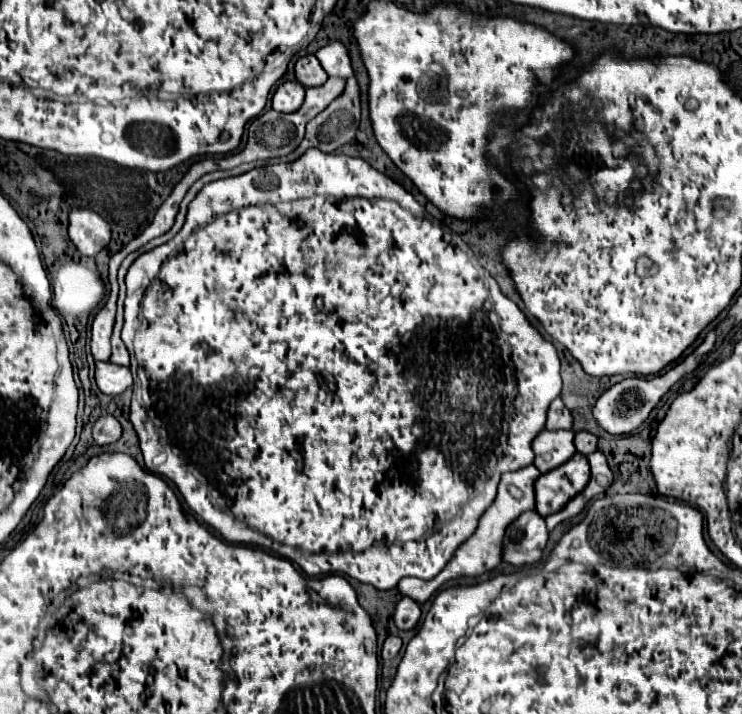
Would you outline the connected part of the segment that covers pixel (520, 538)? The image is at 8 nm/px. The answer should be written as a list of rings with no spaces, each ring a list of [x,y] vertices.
[[[535,511],[519,515],[519,519],[505,529],[501,559],[513,567],[537,563],[547,545],[547,533],[545,519]]]

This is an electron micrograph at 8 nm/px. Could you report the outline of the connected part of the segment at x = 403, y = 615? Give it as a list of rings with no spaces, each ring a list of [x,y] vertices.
[[[403,597],[403,599],[397,603],[397,607],[395,607],[393,623],[397,625],[397,629],[409,631],[409,629],[413,629],[413,627],[419,623],[419,617],[421,617],[419,605],[417,605],[413,599]]]

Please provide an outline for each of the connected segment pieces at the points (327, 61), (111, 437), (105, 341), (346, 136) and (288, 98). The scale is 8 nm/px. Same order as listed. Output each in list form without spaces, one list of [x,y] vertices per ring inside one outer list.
[[[341,41],[327,43],[315,55],[317,55],[321,67],[327,71],[327,75],[343,77],[343,79],[349,79],[353,75],[349,51],[347,51],[347,47]]]
[[[103,415],[93,425],[93,439],[97,445],[111,445],[121,437],[121,425],[115,417]]]
[[[109,295],[103,309],[97,313],[91,325],[91,353],[95,361],[109,361],[111,357],[111,331],[115,323],[115,301],[117,295]]]
[[[351,77],[343,95],[337,97],[325,111],[321,111],[315,119],[307,123],[307,133],[301,145],[297,147],[297,157],[305,153],[309,147],[317,147],[325,153],[333,153],[341,145],[349,143],[361,121],[361,91]]]
[[[285,81],[273,95],[273,109],[279,113],[295,113],[305,99],[305,87],[297,81]]]

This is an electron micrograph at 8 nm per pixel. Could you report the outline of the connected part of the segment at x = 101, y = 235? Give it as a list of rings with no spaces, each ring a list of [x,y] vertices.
[[[93,209],[69,211],[69,237],[81,255],[97,255],[111,241],[111,225]]]

